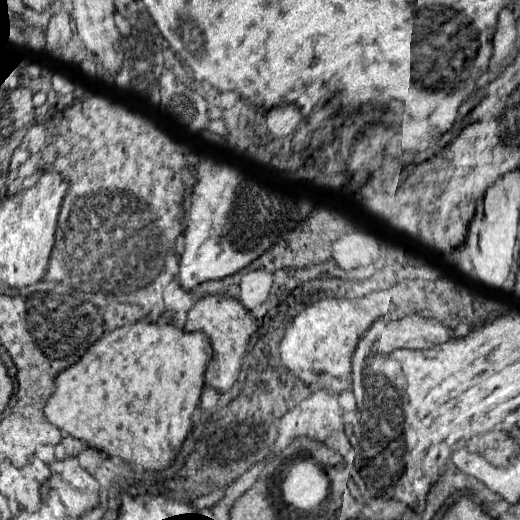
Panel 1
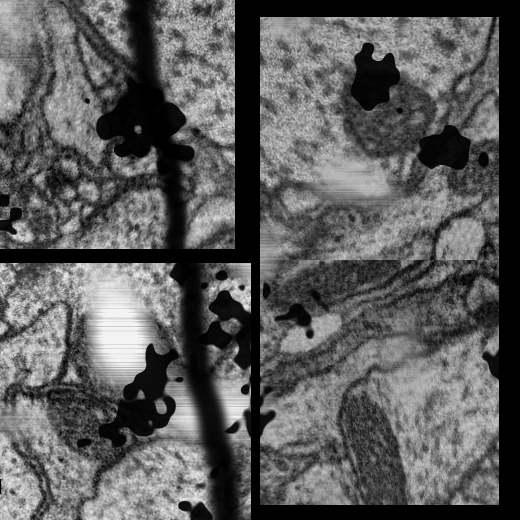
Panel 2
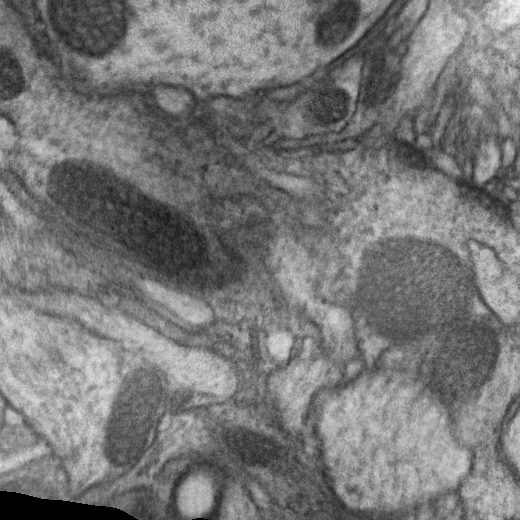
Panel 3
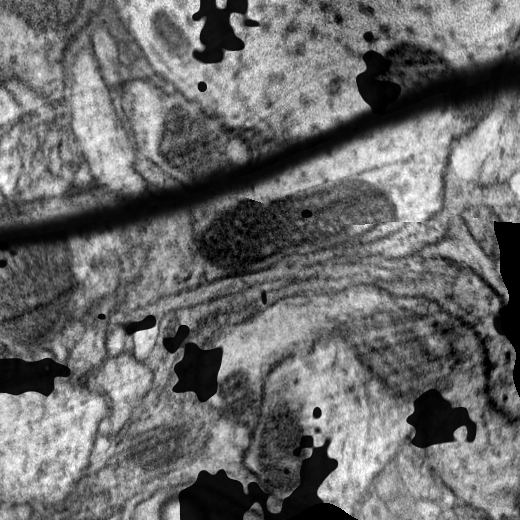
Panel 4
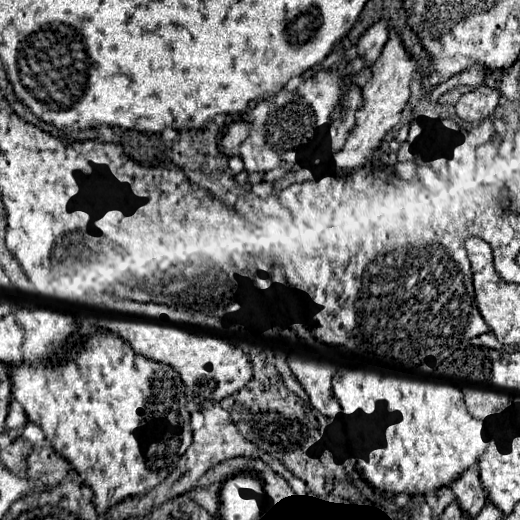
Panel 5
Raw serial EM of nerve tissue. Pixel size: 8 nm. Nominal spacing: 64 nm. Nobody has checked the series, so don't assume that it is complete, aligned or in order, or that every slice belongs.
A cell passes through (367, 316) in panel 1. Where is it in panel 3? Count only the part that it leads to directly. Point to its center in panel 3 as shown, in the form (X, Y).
(206, 381)

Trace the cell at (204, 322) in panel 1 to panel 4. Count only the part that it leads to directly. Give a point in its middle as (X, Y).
(127, 385)

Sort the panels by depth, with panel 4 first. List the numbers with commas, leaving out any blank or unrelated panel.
4, 5, 3, 2, 1

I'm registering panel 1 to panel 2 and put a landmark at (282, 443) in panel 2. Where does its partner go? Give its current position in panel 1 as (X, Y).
(305, 364)

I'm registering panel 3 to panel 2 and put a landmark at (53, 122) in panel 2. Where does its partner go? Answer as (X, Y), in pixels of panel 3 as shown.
(463, 28)

